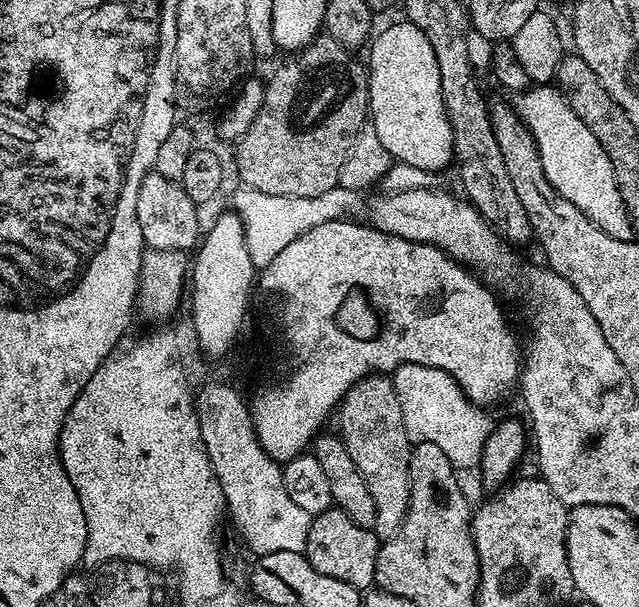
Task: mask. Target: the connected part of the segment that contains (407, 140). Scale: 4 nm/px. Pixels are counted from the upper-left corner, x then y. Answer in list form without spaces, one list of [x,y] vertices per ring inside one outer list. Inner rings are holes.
[[[399,22],[390,24],[370,43],[372,52],[366,58],[370,122],[395,162],[439,173],[454,156],[450,121],[442,105],[438,61],[426,33],[412,23]]]

